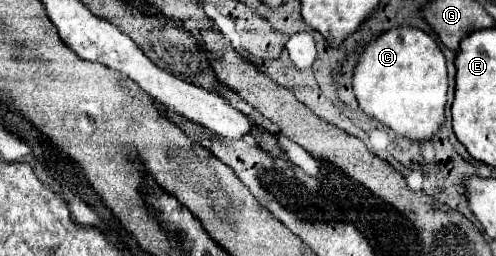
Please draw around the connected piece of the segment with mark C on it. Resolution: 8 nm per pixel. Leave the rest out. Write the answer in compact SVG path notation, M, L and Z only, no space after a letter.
M396 27L372 39L354 67L352 87L366 115L412 141L430 141L444 121L446 59L438 43L422 29Z

